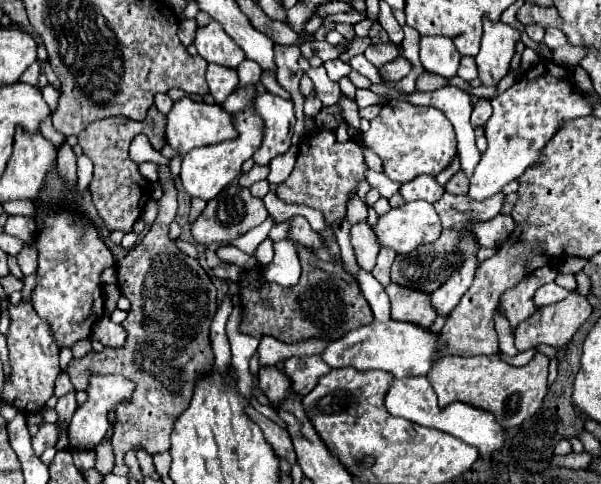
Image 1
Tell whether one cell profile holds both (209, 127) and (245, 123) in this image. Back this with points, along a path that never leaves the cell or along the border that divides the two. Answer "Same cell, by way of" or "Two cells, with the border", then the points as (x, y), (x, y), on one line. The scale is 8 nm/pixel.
Two cells, with the border (180, 175), (183, 158), (191, 150), (219, 144), (219, 142), (236, 140), (239, 137), (239, 132), (235, 128), (234, 115)

